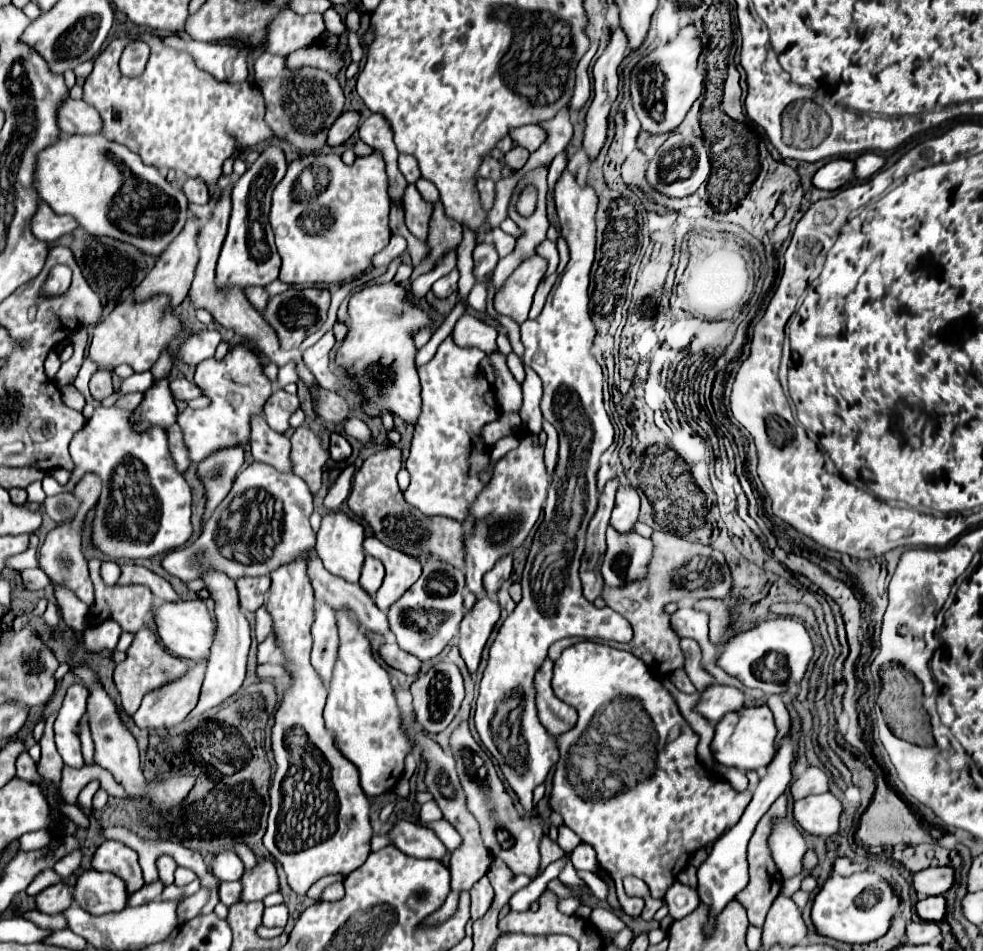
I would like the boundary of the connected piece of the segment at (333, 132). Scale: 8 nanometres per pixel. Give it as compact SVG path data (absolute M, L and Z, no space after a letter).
M345 111L345 113L335 121L335 125L329 129L327 143L329 143L331 147L341 145L341 143L345 143L357 129L359 129L359 113L357 113L357 111Z

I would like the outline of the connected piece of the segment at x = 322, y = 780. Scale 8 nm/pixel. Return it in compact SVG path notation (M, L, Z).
M293 561L283 565L271 573L271 589L265 601L265 609L273 619L273 635L277 647L283 653L285 669L291 677L291 685L283 693L283 699L275 711L275 723L271 729L271 751L275 757L275 775L269 787L271 795L271 811L269 811L269 827L263 837L263 845L277 859L287 875L289 887L305 895L307 889L321 877L339 873L347 877L351 871L363 865L367 855L371 853L371 825L369 825L369 799L361 791L359 773L351 761L339 753L335 747L335 737L327 731L323 723L323 707L327 699L327 687L321 677L315 673L309 653L311 653L311 625L313 625L313 589L307 577L307 563Z

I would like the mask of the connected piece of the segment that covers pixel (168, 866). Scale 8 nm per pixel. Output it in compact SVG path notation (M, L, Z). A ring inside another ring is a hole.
M169 855L159 857L157 869L159 869L159 879L163 881L163 885L173 883L173 873L175 873L175 869L177 869L177 863L175 863L173 857L169 857Z

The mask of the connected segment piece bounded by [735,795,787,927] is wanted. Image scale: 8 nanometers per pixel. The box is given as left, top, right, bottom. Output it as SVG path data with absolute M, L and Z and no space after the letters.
M781 795L769 809L767 815L763 815L763 819L759 821L751 841L749 841L749 847L747 847L747 863L749 863L749 883L743 891L739 891L735 895L735 901L739 901L745 909L747 909L747 919L749 923L757 925L757 927L763 927L763 919L771 907L771 903L775 901L775 897L779 895L779 887L781 887L781 873L777 871L773 859L771 859L771 851L767 847L767 837L769 837L769 827L771 827L771 817L777 815L777 817L785 817L787 813L787 797Z

